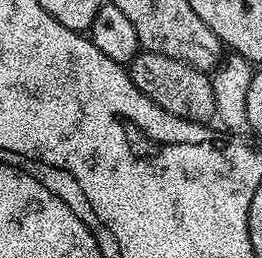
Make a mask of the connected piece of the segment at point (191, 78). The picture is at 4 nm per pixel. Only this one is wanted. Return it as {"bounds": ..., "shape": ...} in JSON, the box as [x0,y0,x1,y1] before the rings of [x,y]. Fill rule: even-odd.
{"bounds":[127,51,216,123],"shape":[[[144,51],[138,53],[136,59],[127,68],[135,87],[139,87],[143,95],[147,95],[159,107],[163,107],[163,111],[179,119],[202,123],[212,122],[216,118],[215,91],[210,74],[183,63],[183,59],[171,59],[171,55]]]}

